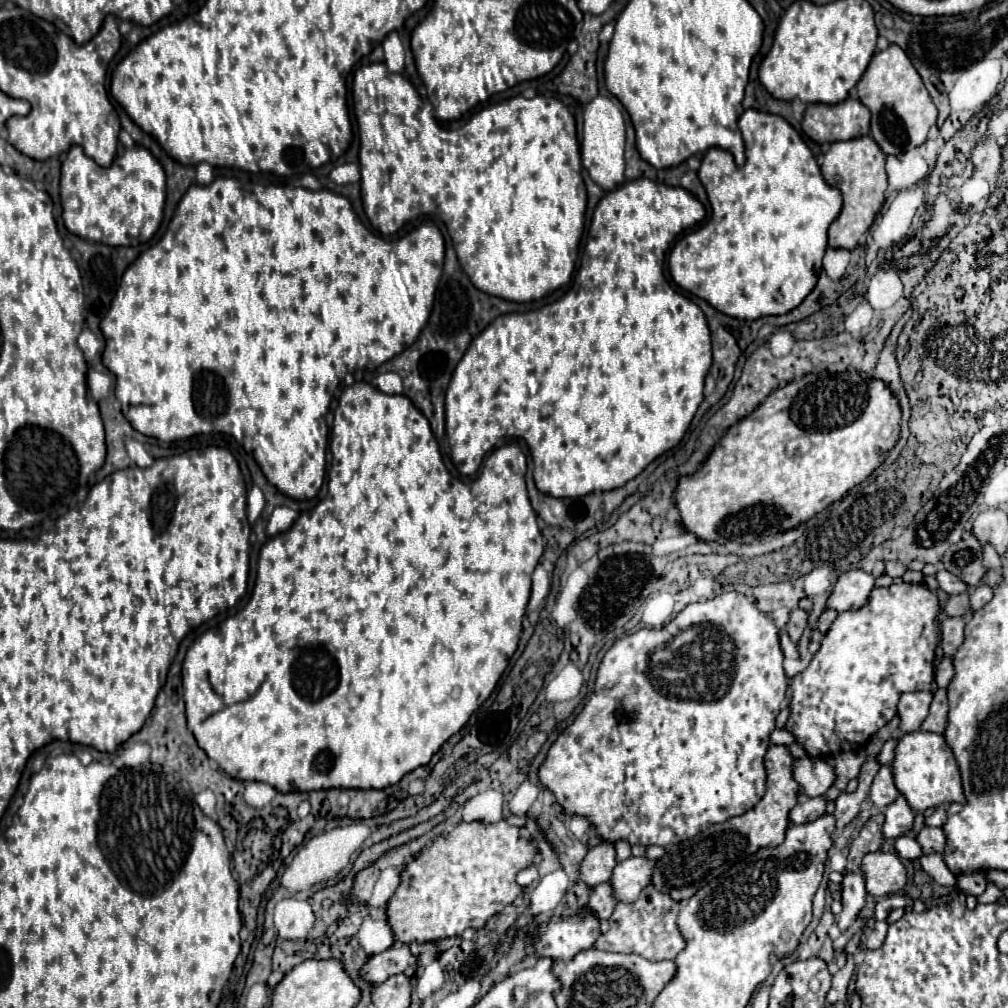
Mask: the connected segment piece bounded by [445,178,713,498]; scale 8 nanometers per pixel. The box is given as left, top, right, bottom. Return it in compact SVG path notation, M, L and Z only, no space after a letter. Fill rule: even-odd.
M637 178L637 180L627 180L615 190L607 192L599 204L595 206L593 220L587 232L587 242L585 250L581 256L581 266L569 286L569 290L555 302L545 304L537 310L531 312L513 312L513 314L503 314L497 316L467 348L463 358L459 360L453 378L447 388L445 396L445 432L449 436L449 446L451 446L451 458L461 474L473 474L483 462L483 456L511 440L523 440L531 452L533 458L533 476L535 484L541 492L547 492L551 496L585 496L591 492L605 492L623 486L637 474L645 470L649 462L653 462L657 456L667 452L669 448L677 446L679 440L685 436L699 404L703 402L703 382L705 374L709 372L712 365L712 345L709 338L709 328L707 328L707 318L701 312L701 308L673 290L673 286L667 282L663 274L663 262L665 262L665 252L671 248L675 236L697 222L705 218L705 208L703 204L685 188L677 186L667 186L661 182L653 182L649 178Z

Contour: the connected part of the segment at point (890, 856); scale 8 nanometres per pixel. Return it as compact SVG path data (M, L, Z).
M869 852L861 864L867 892L871 896L889 896L897 894L905 882L907 872L895 852Z

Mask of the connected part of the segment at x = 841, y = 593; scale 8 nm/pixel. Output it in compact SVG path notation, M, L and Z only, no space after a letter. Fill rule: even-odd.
M849 570L841 574L833 586L833 592L827 598L827 608L837 612L857 610L867 600L875 586L875 578L863 570Z

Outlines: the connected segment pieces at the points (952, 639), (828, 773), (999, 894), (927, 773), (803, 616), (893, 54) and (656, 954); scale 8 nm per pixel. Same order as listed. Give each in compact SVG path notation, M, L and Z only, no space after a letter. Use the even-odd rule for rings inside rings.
M953 616L953 618L945 618L939 624L939 636L941 636L941 648L945 656L953 656L955 650L963 644L963 628L965 628L965 620L961 616Z
M795 758L793 760L793 778L801 788L801 794L807 798L823 796L829 786L835 782L835 770L823 758Z
M987 884L987 890L985 890L985 894L979 898L979 902L981 902L981 904L987 904L987 902L997 902L997 900L1001 900L1001 898L1003 898L1003 890L997 888L995 884Z
M923 730L903 734L895 746L893 782L915 812L923 812L927 808L935 808L941 804L965 802L959 766L955 762L951 748L945 744L945 738L941 734L923 732Z
M795 608L791 610L789 614L789 624L787 624L787 634L793 642L797 642L803 634L803 630L807 628L807 612L801 610L801 608Z
M897 44L873 54L867 70L857 82L859 100L871 110L871 136L885 154L901 154L927 140L929 128L937 122L937 108L923 86L919 72Z
M653 886L643 888L639 900L633 904L619 902L609 918L609 930L599 936L595 942L597 950L607 952L633 952L651 962L659 960L675 960L675 956L685 948L685 940L677 926L679 902L671 900L669 894L657 892Z

